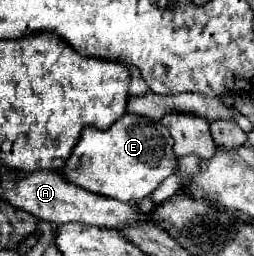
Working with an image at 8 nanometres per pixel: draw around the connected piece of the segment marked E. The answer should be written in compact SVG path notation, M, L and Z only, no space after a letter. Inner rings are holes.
M125 113L111 129L99 131L87 127L81 133L81 141L75 147L73 157L67 161L63 175L103 197L111 197L123 203L133 203L149 197L169 175L175 173L177 157L173 153L173 137L159 121Z

